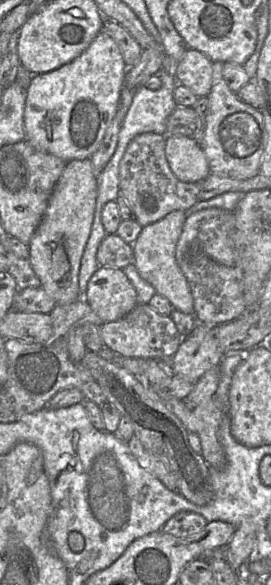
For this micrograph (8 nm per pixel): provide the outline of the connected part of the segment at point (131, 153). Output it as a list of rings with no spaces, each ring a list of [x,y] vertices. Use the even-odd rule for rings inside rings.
[[[145,132],[127,145],[119,164],[119,190],[135,213],[135,220],[145,227],[172,211],[186,211],[199,202],[201,182],[182,182],[171,171],[165,156],[164,135]]]

